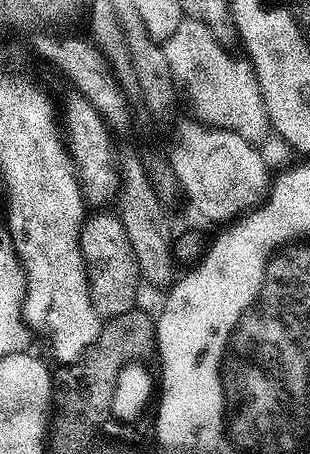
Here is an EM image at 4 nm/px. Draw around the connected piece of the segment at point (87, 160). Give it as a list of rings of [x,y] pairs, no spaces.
[[[70,92],[66,103],[60,106],[60,122],[68,131],[70,157],[74,160],[74,169],[78,181],[82,184],[82,193],[87,203],[94,208],[109,207],[106,205],[109,202],[111,205],[118,197],[122,180],[119,174],[119,155],[116,153],[113,140],[110,139],[111,127],[99,114],[98,109],[83,94],[77,92]]]

